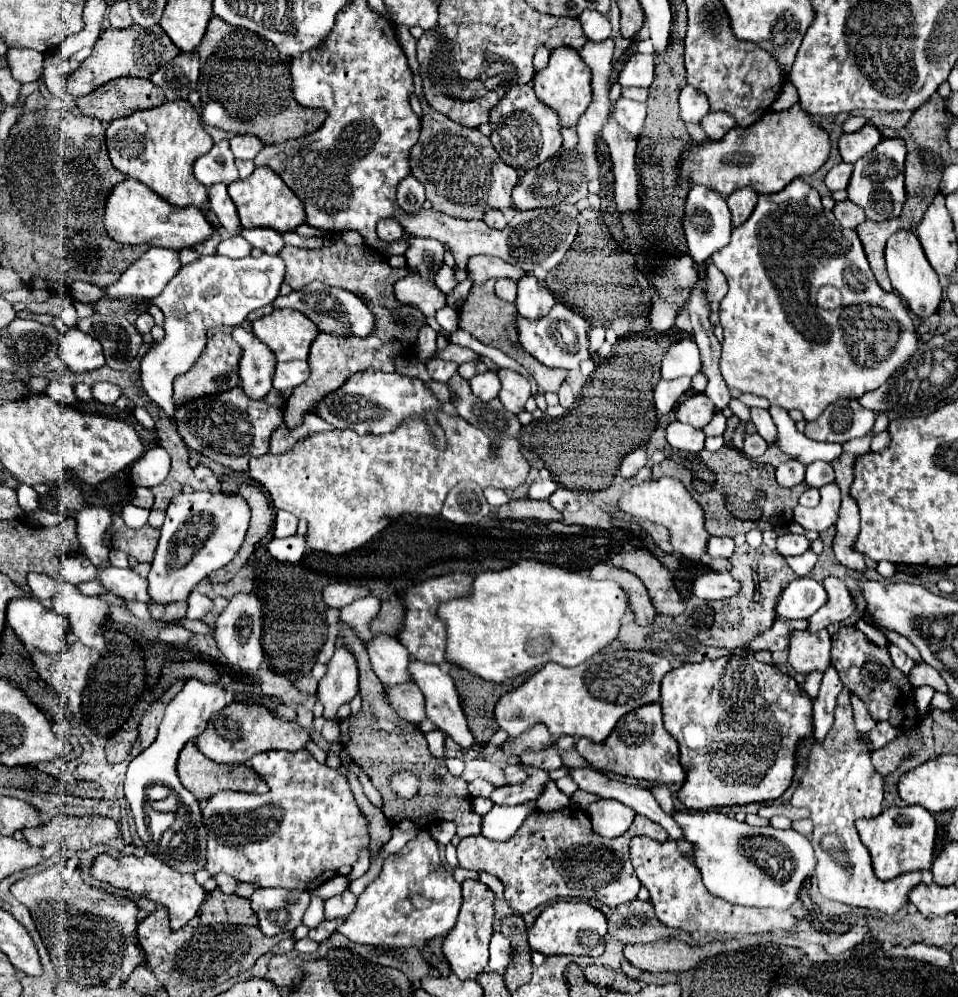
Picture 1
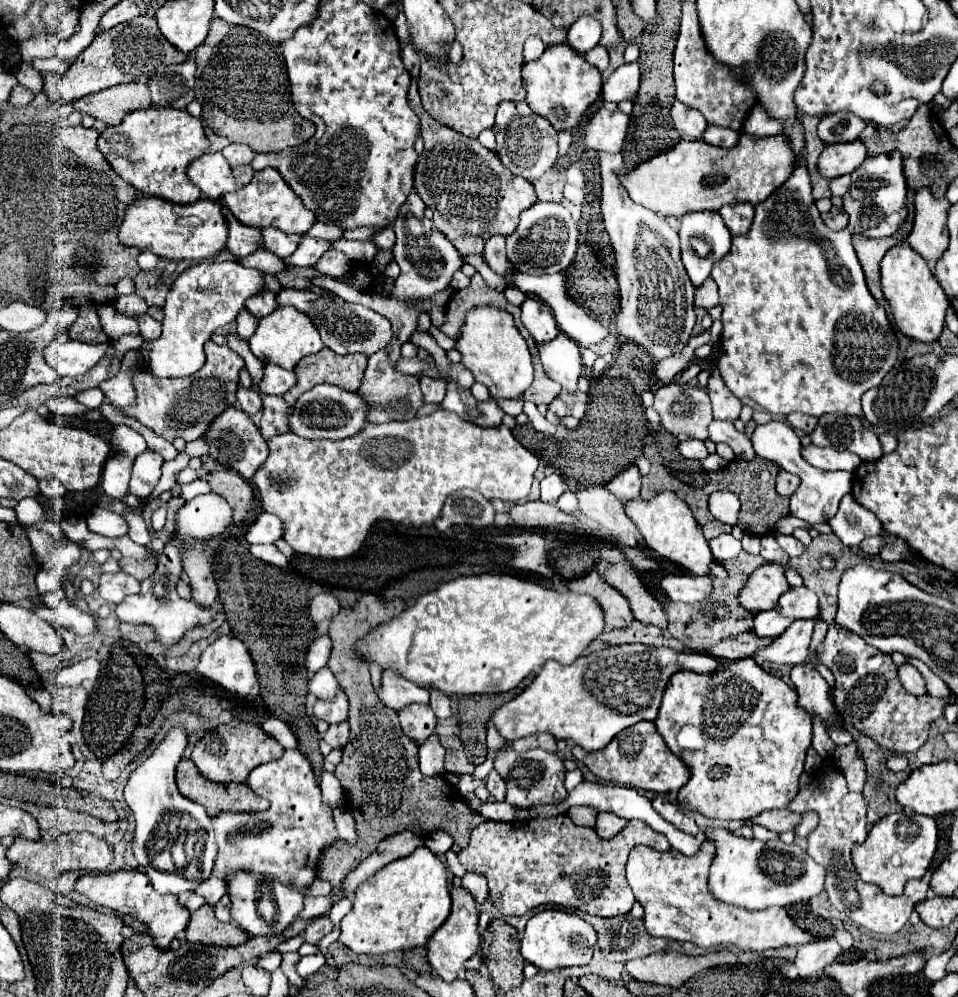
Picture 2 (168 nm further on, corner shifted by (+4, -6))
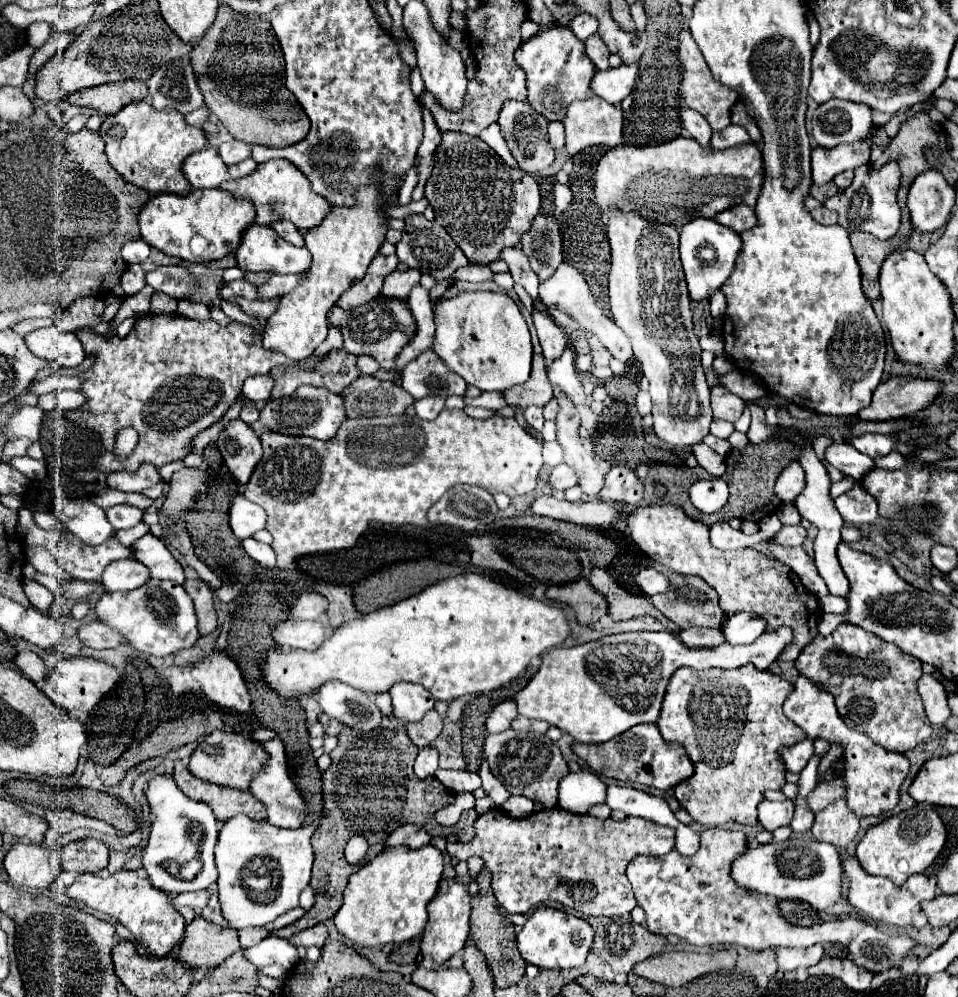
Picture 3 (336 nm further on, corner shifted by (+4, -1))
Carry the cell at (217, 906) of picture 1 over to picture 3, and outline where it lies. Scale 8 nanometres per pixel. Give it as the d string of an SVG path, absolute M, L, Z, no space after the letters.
M195 918L185 930L177 960L183 962L183 966L203 970L203 974L209 976L221 962L227 960L227 956L239 950L237 930L219 928L205 918Z

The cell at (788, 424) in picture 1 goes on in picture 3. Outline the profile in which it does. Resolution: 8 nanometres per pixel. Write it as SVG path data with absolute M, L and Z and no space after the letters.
M833 444L827 448L825 458L829 464L839 468L843 474L853 476L855 480L861 480L871 468L875 468L873 460L865 454L861 454L857 448L851 448L851 444Z

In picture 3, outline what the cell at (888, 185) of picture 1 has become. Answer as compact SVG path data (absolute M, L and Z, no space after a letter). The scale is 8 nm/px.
M887 162L883 168L873 170L871 166L861 166L855 170L855 180L849 188L841 190L833 198L829 198L823 206L835 210L839 214L839 226L847 230L861 230L879 236L879 240L891 238L901 222L901 210L897 206L897 188L899 188L901 172L897 162Z

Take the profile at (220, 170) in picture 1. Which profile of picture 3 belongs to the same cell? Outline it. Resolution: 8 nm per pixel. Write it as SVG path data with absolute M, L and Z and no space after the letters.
M203 148L189 154L181 166L181 172L193 188L219 188L221 182L229 180L227 166L215 148Z

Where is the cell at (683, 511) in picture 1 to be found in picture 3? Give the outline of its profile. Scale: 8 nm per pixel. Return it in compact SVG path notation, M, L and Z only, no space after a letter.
M655 504L645 508L635 508L627 516L631 540L655 562L663 564L665 568L691 574L703 578L709 586L713 586L719 594L719 606L727 614L735 612L755 612L757 616L765 618L765 632L775 632L781 626L791 628L793 642L779 654L779 660L793 662L801 650L819 634L817 620L819 620L819 602L817 596L807 592L801 584L799 576L793 576L793 570L779 560L765 556L753 548L739 548L723 552L709 542L709 526L699 524L685 516L679 506L673 504Z

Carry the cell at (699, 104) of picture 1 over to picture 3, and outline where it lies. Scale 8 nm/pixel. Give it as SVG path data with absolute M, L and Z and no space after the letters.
M683 108L681 110L681 120L683 120L685 130L691 134L691 138L695 138L701 146L709 146L709 140L711 140L713 130L709 128L707 120L699 112L689 110L689 108Z

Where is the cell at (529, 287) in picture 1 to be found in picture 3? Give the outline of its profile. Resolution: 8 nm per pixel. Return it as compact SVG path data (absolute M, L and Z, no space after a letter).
M543 310L533 312L533 322L535 322L535 328L537 328L537 336L539 336L545 360L547 362L557 360L563 354L563 350L567 348L565 332L559 326L555 326L551 316Z

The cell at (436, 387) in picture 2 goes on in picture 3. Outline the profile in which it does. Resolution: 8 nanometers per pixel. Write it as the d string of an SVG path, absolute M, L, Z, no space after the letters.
M425 396L419 402L413 404L415 412L419 418L423 420L435 420L439 416L439 412L445 408L445 398L441 396Z

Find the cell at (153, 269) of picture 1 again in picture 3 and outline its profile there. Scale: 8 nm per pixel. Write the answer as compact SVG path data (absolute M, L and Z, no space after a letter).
M143 238L139 240L129 240L127 244L123 244L121 248L121 256L127 264L139 264L149 256L151 246L147 246L147 242Z

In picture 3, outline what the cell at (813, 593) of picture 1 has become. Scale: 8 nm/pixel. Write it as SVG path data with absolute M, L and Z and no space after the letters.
M739 612L733 616L727 616L723 622L721 634L727 644L739 646L739 644L751 644L755 638L759 638L765 630L765 622L753 614Z

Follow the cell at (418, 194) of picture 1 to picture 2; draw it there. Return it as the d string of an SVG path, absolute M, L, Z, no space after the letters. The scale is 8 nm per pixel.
M411 191L393 223L393 229L397 235L397 241L393 247L393 259L401 267L401 275L395 279L395 285L389 297L403 301L411 307L417 307L417 303L425 303L435 293L443 291L451 283L453 273L463 265L451 241L447 241L447 237L443 237L443 233L439 233L439 229L435 229L435 225L429 219L425 219L423 213L425 213L425 203L415 191Z

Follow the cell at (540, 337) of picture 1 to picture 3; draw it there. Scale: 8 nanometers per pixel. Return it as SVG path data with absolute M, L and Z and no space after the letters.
M567 348L561 358L553 360L547 368L547 374L549 374L549 380L551 384L563 388L573 402L581 404L585 402L585 392L583 392L583 386L579 382L579 374L575 370L575 352L571 348Z

